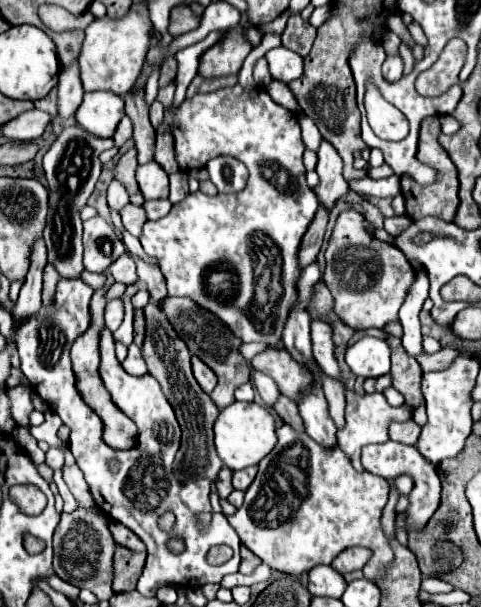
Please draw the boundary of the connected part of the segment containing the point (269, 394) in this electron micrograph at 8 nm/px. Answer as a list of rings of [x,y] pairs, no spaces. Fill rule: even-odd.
[[[251,368],[251,378],[253,378],[253,384],[255,384],[255,388],[259,390],[263,402],[265,402],[267,406],[273,406],[273,402],[275,402],[277,396],[279,396],[277,384],[275,384],[267,374],[261,374],[261,372],[257,372],[255,368]]]

